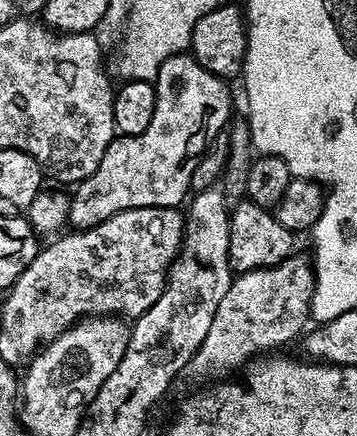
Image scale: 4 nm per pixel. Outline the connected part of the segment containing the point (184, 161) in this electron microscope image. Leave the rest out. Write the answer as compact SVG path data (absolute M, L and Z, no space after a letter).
M185 52L170 56L158 68L154 85L154 117L146 132L113 138L106 148L106 156L102 156L102 164L86 180L75 183L76 191L71 191L69 197L67 220L72 230L89 230L130 208L179 207L189 197L198 160L212 139L229 125L228 113L232 110L229 83L206 72L191 53Z

